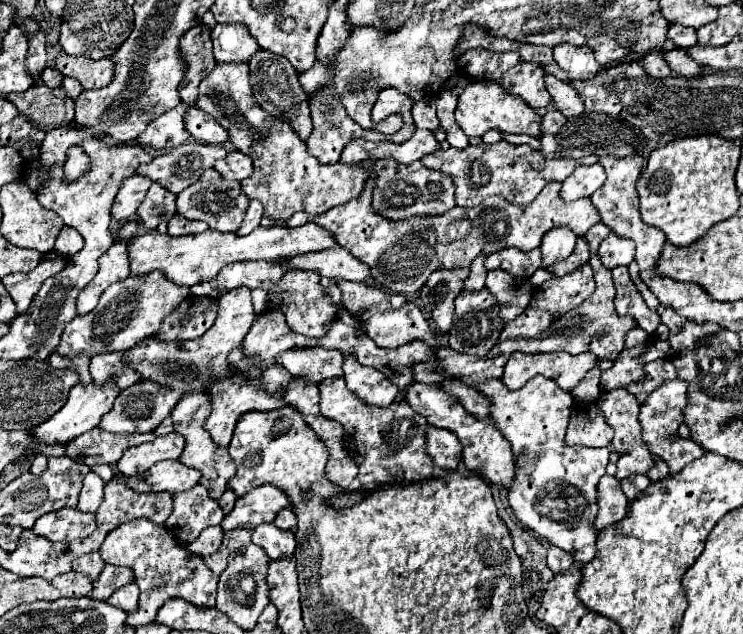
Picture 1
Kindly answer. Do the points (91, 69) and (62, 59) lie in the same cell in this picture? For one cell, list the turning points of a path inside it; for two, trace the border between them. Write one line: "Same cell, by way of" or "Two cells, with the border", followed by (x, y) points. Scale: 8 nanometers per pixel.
Same cell, by way of (65, 59)

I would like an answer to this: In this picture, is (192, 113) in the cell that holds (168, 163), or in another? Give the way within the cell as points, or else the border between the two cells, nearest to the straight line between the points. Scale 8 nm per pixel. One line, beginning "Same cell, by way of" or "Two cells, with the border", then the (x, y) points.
Two cells, with the border (190, 140), (200, 142), (201, 144), (219, 145)

